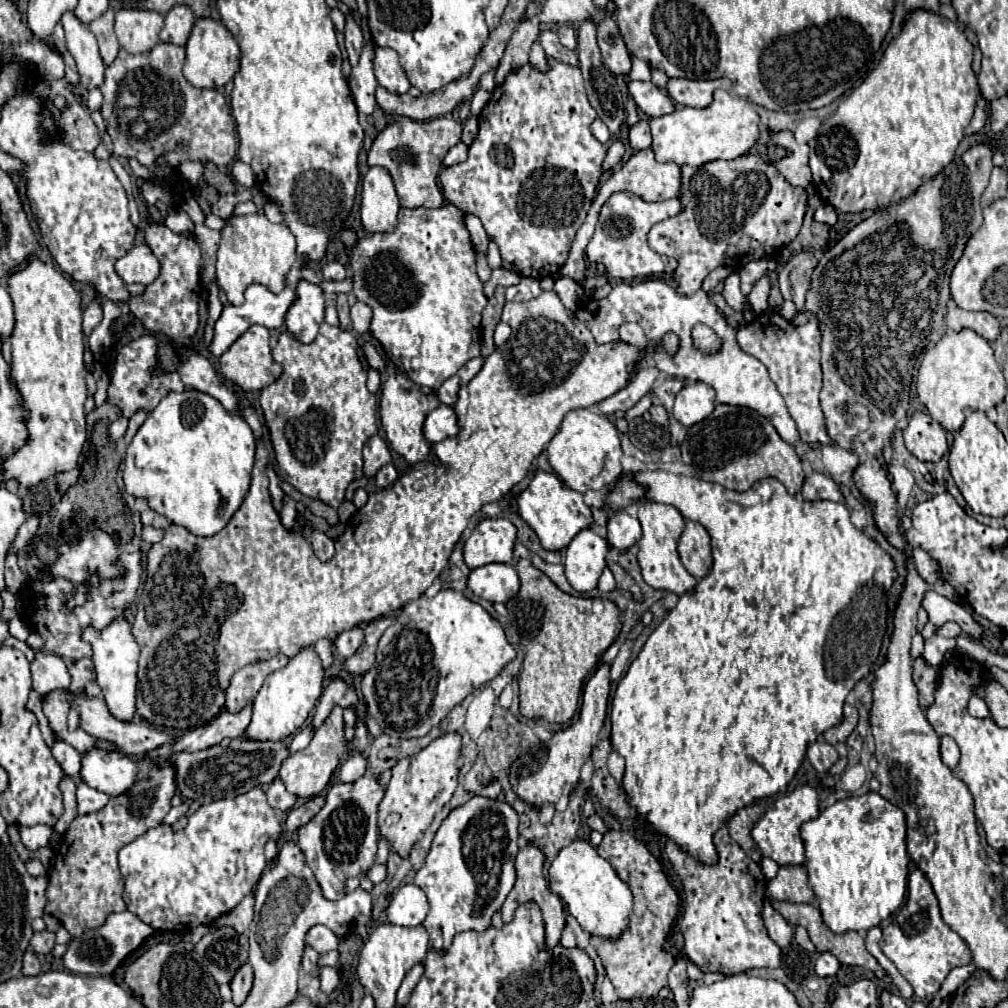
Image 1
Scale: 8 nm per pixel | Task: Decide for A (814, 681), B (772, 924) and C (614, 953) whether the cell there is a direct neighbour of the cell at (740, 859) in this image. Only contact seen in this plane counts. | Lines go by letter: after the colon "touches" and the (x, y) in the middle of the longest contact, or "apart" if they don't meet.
A: touches (693, 857)
B: touches (766, 927)
C: touches (680, 903)

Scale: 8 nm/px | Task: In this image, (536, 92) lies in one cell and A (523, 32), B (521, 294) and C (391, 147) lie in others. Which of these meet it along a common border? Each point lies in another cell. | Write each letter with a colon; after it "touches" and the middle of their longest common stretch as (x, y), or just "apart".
A: touches (510, 72)
B: touches (530, 277)
C: touches (440, 186)

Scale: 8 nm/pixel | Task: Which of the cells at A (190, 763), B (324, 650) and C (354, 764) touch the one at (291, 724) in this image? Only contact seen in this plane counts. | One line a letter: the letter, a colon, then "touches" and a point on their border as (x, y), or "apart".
A: touches (264, 740)
B: touches (318, 657)
C: apart

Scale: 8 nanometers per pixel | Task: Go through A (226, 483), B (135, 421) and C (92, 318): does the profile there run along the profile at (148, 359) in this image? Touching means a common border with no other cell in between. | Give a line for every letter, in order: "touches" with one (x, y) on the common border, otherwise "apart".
A: touches (166, 395)
B: touches (137, 411)
C: apart

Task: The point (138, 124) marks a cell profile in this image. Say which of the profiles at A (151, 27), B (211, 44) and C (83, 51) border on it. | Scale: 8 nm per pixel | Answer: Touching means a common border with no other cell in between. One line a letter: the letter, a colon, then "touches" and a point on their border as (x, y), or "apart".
A: touches (139, 53)
B: touches (189, 81)
C: touches (103, 77)

